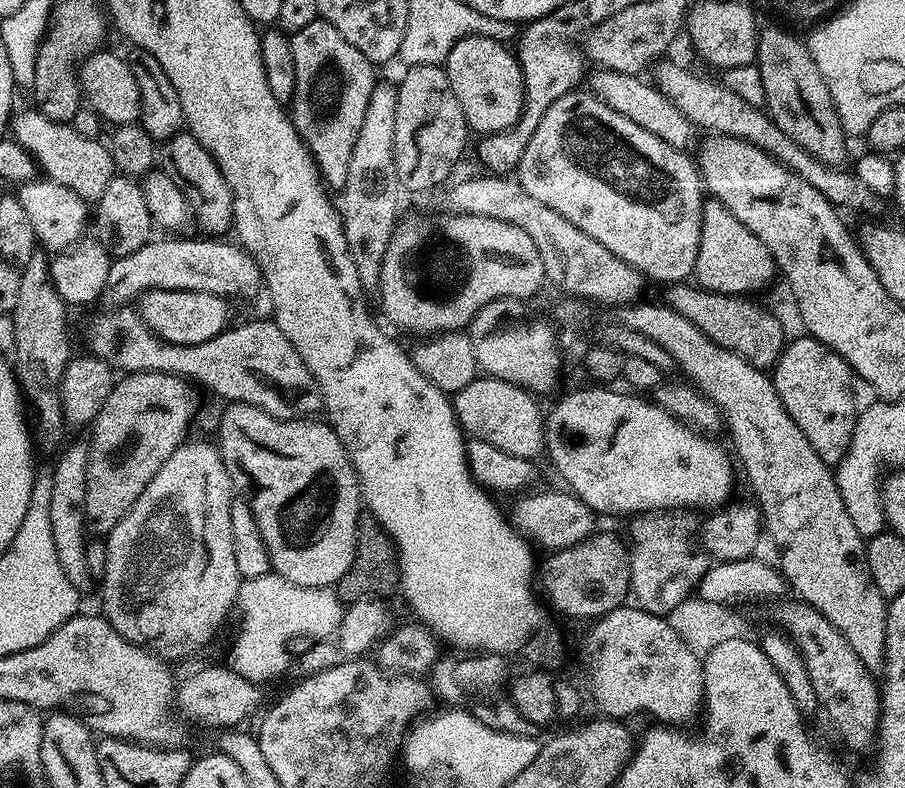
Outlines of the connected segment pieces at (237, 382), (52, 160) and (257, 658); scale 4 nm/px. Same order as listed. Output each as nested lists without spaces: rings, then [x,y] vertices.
[[[121,306],[105,313],[93,326],[88,344],[92,347],[89,348],[91,355],[106,361],[113,370],[124,374],[161,372],[183,376],[201,389],[209,388],[224,402],[249,404],[279,420],[303,420],[315,417],[316,411],[321,411],[319,386],[302,362],[298,350],[294,350],[290,338],[282,334],[271,318],[248,320],[237,328],[229,326],[201,344],[171,344],[161,340],[146,326],[135,307]]]
[[[35,110],[17,111],[10,121],[10,136],[34,157],[39,171],[47,179],[68,187],[85,202],[100,200],[106,190],[106,182],[113,178],[112,153],[99,139],[82,138],[71,124],[47,120]]]
[[[273,571],[258,574],[258,578],[241,580],[235,607],[238,612],[240,608],[240,625],[236,628],[236,637],[232,640],[226,664],[234,670],[234,674],[242,674],[242,678],[261,686],[267,685],[267,680],[272,680],[287,670],[290,645],[294,638],[304,636],[310,642],[328,640],[336,635],[345,610],[345,605],[336,597],[332,588],[298,586]]]

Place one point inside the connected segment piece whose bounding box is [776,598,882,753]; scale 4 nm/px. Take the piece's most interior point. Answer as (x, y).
(846, 693)

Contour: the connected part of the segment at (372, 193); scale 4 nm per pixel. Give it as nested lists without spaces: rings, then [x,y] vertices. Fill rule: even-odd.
[[[378,82],[370,94],[370,102],[366,102],[366,114],[362,117],[362,128],[358,130],[358,140],[354,142],[354,154],[350,154],[350,168],[346,170],[346,182],[338,196],[338,211],[344,221],[346,246],[350,250],[350,258],[354,258],[354,266],[358,266],[358,278],[362,282],[365,293],[372,294],[380,287],[380,271],[386,258],[386,250],[400,212],[400,179],[394,170],[394,118],[398,114],[397,85]]]

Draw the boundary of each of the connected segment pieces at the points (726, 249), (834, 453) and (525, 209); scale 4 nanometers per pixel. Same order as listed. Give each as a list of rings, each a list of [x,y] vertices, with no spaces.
[[[708,198],[704,201],[702,222],[700,223],[700,241],[698,258],[694,269],[694,280],[699,287],[711,292],[721,292],[727,296],[744,296],[764,288],[777,275],[776,263],[772,261],[770,250],[762,246],[722,202]]]
[[[801,334],[797,340],[789,339],[785,343],[784,352],[770,375],[772,385],[778,390],[778,398],[782,398],[786,414],[798,422],[798,430],[806,434],[806,442],[814,446],[818,458],[830,466],[840,464],[850,446],[858,415],[852,367],[822,342]]]
[[[483,174],[472,176],[469,180],[460,180],[448,193],[444,200],[451,211],[466,216],[482,218],[498,218],[498,222],[510,222],[510,226],[518,226],[534,242],[538,248],[538,258],[542,258],[544,275],[549,285],[561,288],[564,294],[581,302],[597,300],[600,304],[616,304],[627,306],[637,303],[644,292],[646,277],[634,266],[630,266],[618,254],[610,254],[602,242],[590,238],[574,222],[566,222],[558,210],[550,210],[538,202],[526,190],[520,181],[508,174]]]

